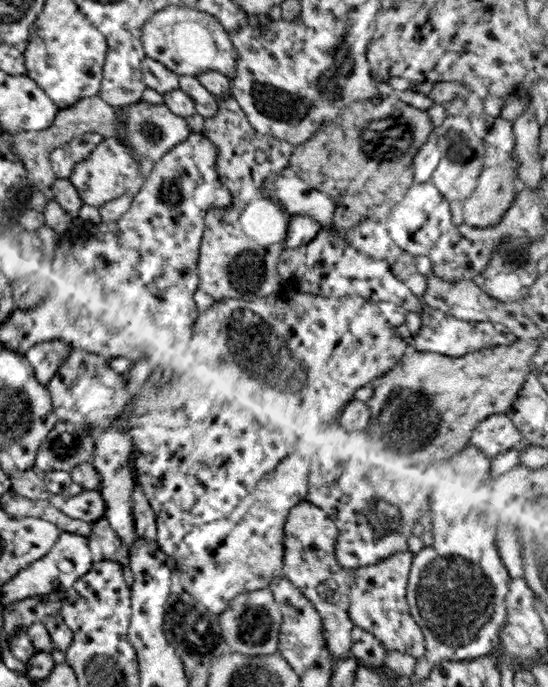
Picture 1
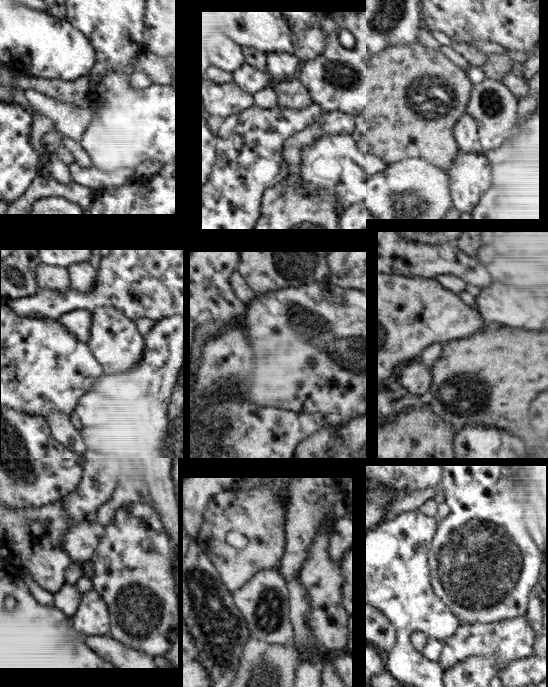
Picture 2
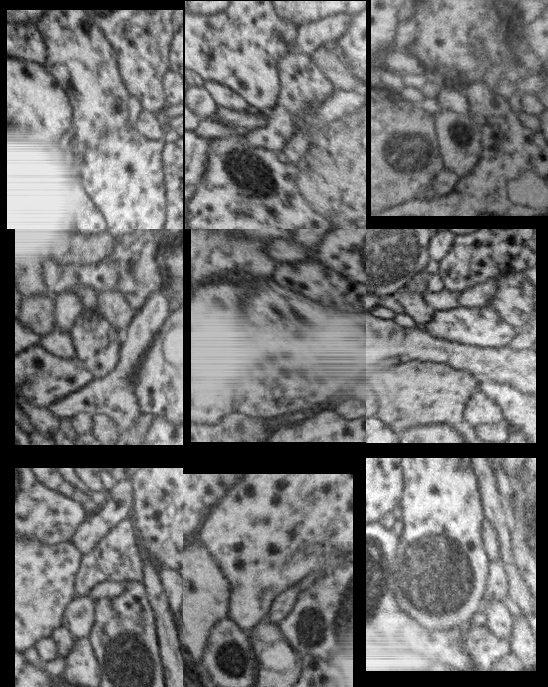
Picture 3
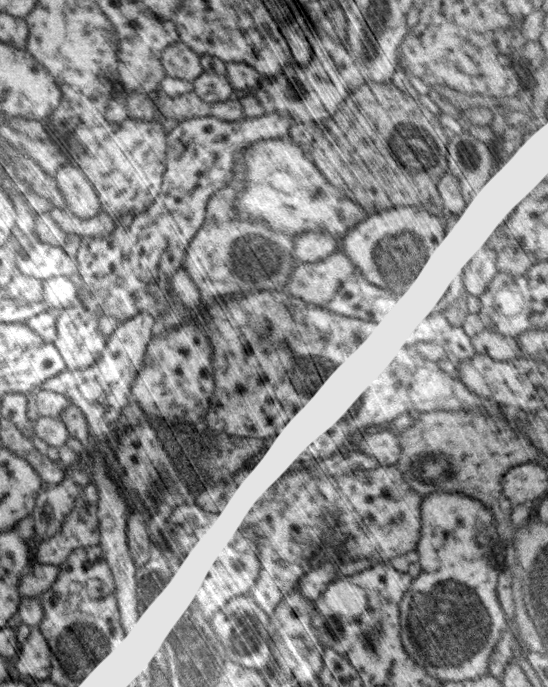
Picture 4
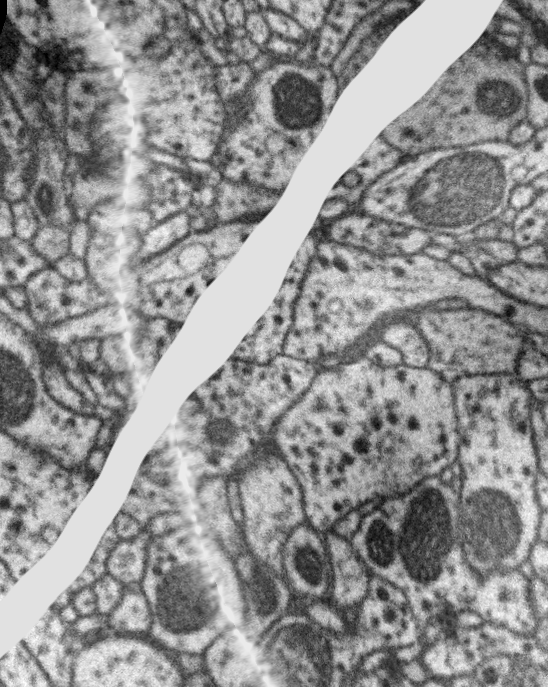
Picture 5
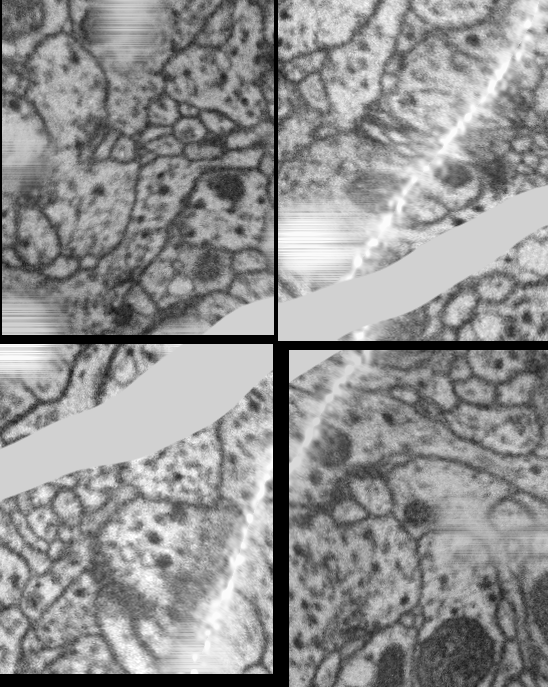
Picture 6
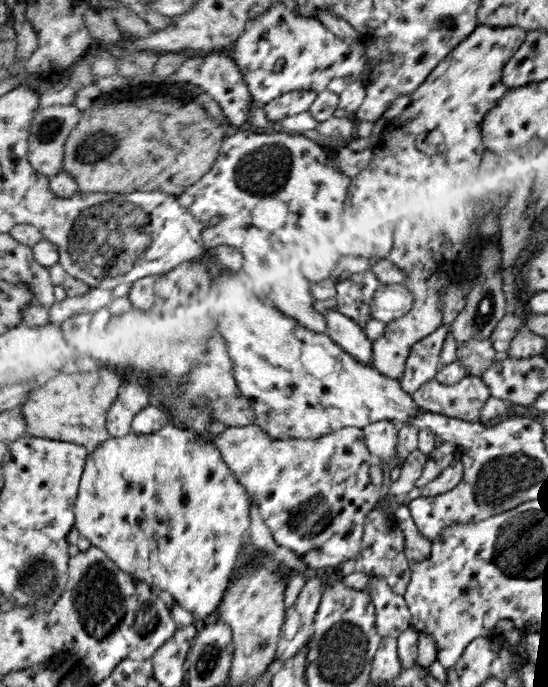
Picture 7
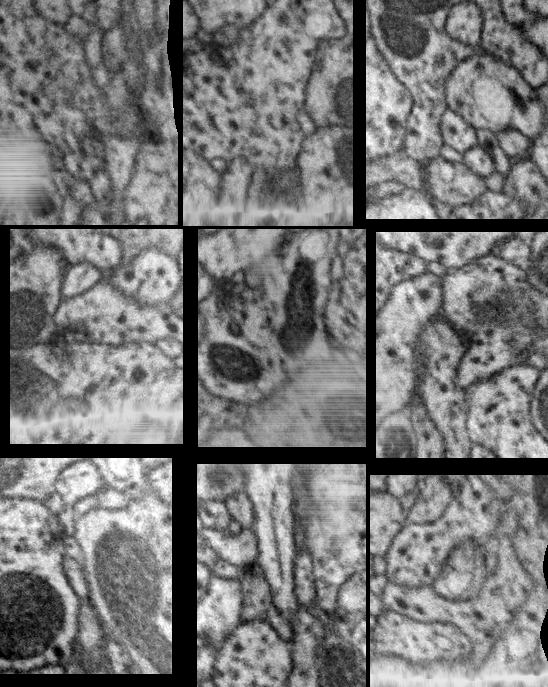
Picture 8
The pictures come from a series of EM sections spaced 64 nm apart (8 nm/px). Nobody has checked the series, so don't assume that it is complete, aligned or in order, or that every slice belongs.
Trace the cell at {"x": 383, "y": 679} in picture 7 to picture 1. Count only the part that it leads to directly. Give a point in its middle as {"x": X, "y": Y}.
{"x": 60, "y": 686}

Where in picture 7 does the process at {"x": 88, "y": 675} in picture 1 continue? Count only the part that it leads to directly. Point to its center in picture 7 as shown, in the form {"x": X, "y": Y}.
{"x": 344, "y": 644}

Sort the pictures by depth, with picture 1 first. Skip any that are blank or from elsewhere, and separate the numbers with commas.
1, 8, 2, 4, 6, 3, 5, 7

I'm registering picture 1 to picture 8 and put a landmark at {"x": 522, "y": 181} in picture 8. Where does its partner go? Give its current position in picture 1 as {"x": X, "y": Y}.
{"x": 224, "y": 121}

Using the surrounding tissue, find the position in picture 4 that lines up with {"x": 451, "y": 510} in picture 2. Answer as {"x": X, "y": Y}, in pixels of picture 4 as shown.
{"x": 423, "y": 569}

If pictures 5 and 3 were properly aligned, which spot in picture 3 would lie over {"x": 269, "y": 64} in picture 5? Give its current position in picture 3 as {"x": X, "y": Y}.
{"x": 213, "y": 132}

